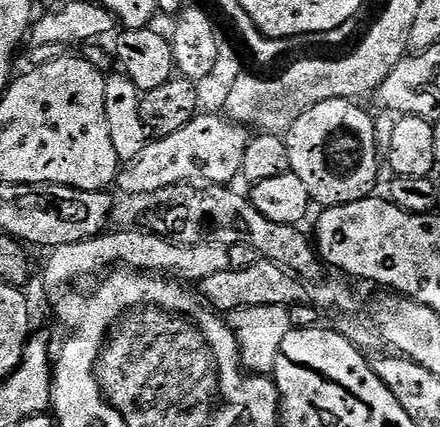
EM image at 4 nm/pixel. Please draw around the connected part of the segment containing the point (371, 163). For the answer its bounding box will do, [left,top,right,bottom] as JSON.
[284,97,380,207]

